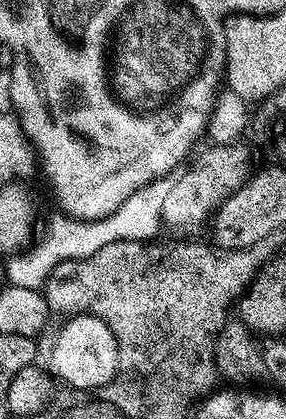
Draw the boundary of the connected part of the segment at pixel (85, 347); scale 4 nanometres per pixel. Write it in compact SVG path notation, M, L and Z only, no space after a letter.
M80 313L61 323L62 330L50 349L49 372L59 382L62 380L74 389L102 390L118 373L118 348L108 323L96 319L91 313Z

